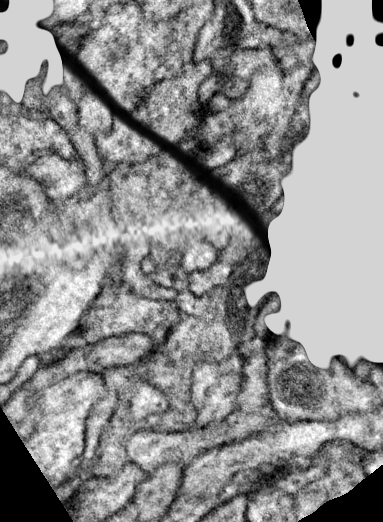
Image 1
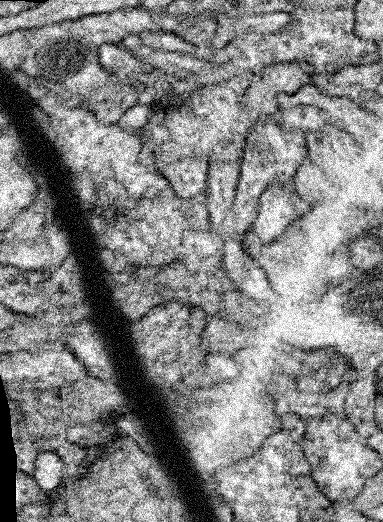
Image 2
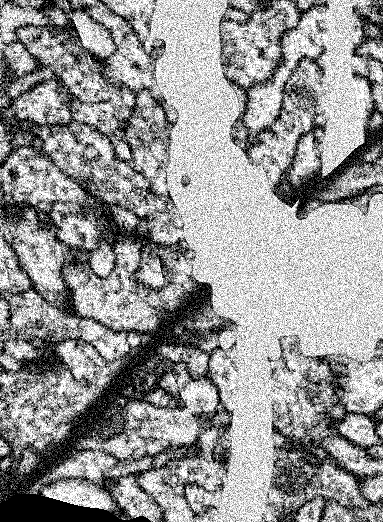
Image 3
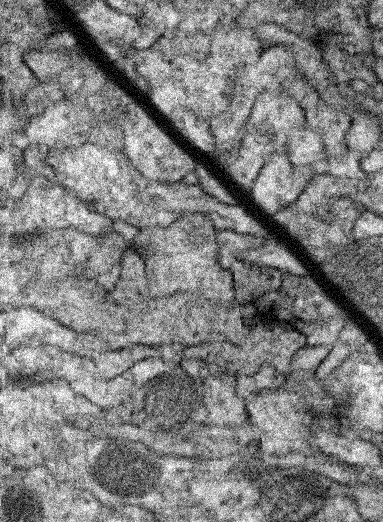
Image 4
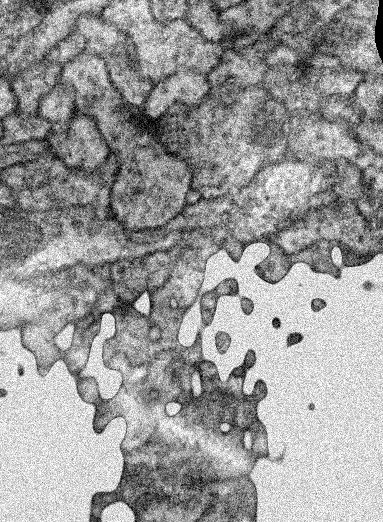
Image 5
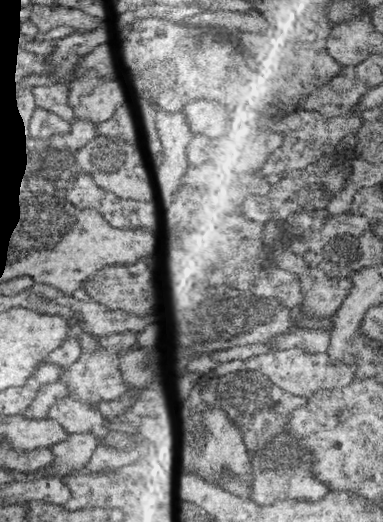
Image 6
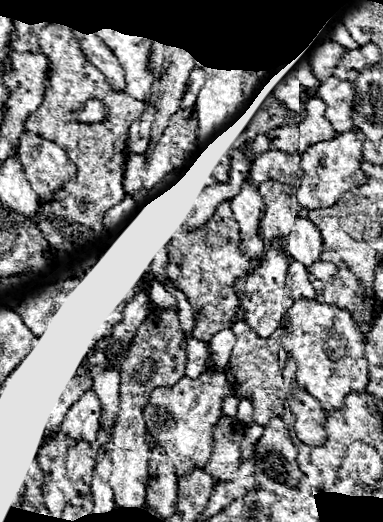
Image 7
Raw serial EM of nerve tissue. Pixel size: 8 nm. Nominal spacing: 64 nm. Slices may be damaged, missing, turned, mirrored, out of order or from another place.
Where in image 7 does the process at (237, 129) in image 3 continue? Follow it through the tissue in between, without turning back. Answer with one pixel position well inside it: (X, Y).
(264, 294)

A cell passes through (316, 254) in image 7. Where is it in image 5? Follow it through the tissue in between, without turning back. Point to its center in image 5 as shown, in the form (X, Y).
(190, 89)

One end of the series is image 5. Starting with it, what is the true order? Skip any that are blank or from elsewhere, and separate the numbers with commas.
5, 4, 3, 2, 6, 1, 7

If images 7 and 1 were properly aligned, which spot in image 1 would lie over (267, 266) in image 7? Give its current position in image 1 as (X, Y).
(116, 158)

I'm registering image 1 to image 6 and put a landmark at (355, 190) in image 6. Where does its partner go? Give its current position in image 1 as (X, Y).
(231, 132)

